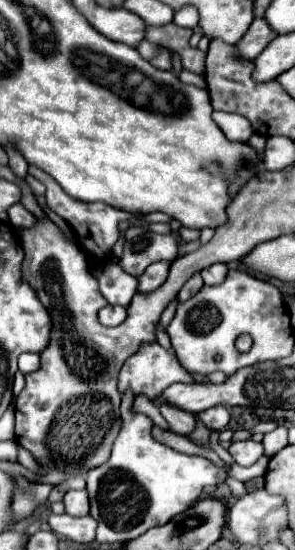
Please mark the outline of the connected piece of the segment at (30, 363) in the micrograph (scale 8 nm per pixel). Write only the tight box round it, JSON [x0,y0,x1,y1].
[19,353,39,373]

